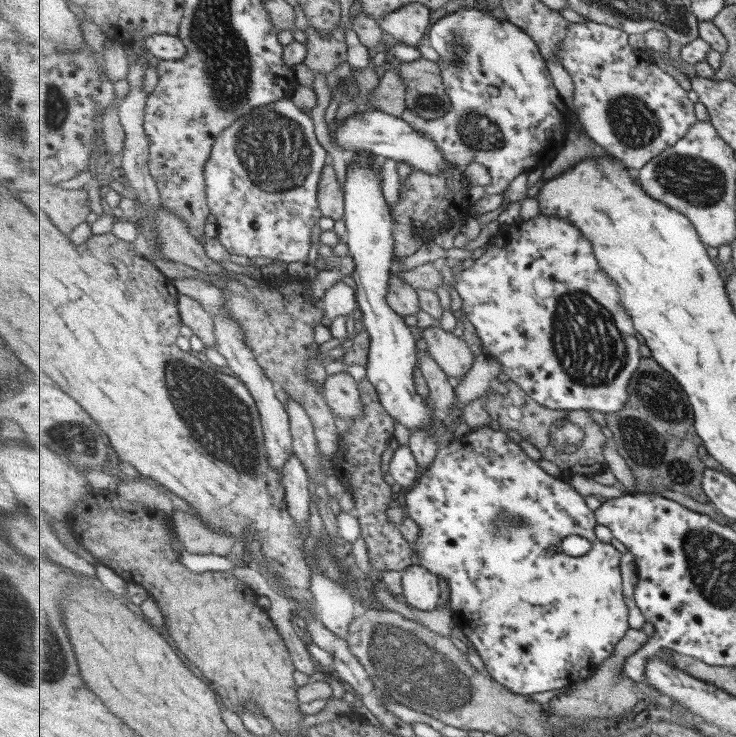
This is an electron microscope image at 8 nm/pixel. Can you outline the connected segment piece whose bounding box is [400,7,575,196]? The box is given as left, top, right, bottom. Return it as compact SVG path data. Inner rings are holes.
M470 7L440 18L428 31L428 39L429 45L440 56L437 63L443 71L441 75L451 97L451 108L443 117L430 120L406 107L400 118L411 123L423 135L431 137L441 147L443 155L460 168L471 162L485 166L490 176L485 196L501 195L519 174L526 172L536 176L542 167L549 166L557 152L565 146L575 111L557 90L548 62L543 59L531 36L509 20L501 21Z

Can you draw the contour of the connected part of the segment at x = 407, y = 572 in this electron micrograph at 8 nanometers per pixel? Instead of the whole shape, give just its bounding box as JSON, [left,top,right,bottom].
[403,564,441,610]

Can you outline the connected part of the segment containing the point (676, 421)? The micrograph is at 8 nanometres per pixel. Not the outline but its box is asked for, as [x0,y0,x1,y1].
[606,356,710,502]

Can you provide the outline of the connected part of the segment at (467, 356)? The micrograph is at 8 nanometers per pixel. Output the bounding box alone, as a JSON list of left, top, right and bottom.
[423,327,476,380]

